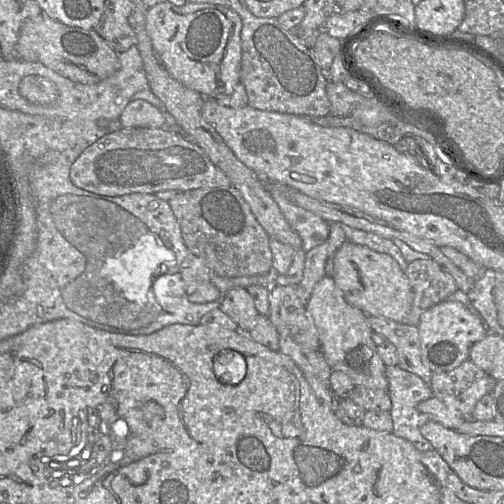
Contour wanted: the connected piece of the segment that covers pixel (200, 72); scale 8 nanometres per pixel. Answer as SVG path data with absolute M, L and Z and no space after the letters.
M161 2L147 11L146 30L153 49L169 74L189 89L204 97L219 98L230 95L241 82L241 17L230 7L212 3L188 2L177 6L171 2Z

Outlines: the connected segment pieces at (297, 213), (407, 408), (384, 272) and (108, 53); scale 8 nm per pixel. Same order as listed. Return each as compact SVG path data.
M269 183L269 193L279 206L290 226L302 239L301 249L307 253L322 244L329 236L330 224L322 217L291 203L284 190Z
M398 365L386 366L386 375L392 401L392 433L411 442L421 453L433 450L432 444L420 432L430 416L417 409L420 402L433 396L430 385Z
M345 241L333 255L333 279L346 301L368 316L378 316L406 324L414 299L410 281L389 254Z
M44 13L26 20L20 29L15 59L40 62L60 75L82 84L94 84L119 68L118 53L94 29L67 26Z

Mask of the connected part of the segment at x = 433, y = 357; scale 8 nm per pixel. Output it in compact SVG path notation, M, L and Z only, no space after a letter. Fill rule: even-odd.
M445 300L427 309L418 324L423 363L433 372L448 372L469 359L470 348L487 336L487 323L459 301Z

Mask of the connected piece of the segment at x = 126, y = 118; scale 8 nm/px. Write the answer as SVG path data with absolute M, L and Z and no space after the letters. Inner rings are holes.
M132 100L120 116L122 128L162 128L165 117L161 110L146 100Z

